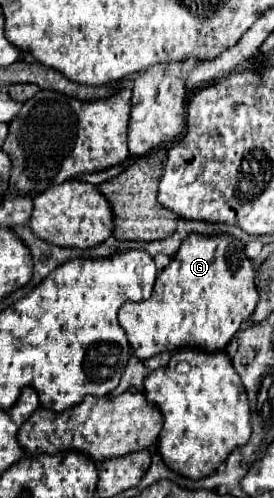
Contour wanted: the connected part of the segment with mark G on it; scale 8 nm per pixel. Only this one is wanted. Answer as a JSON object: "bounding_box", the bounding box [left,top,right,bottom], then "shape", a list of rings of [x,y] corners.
{"bounding_box":[118,234,258,360],"shape":[[[190,234],[170,260],[170,264],[158,274],[154,292],[144,302],[124,302],[118,310],[118,322],[126,330],[128,342],[134,348],[134,354],[142,360],[148,360],[154,354],[164,350],[178,350],[184,346],[198,346],[204,350],[224,350],[226,344],[238,332],[238,326],[244,318],[252,316],[258,302],[258,290],[254,284],[254,266],[244,252],[244,244],[230,234]]]}

